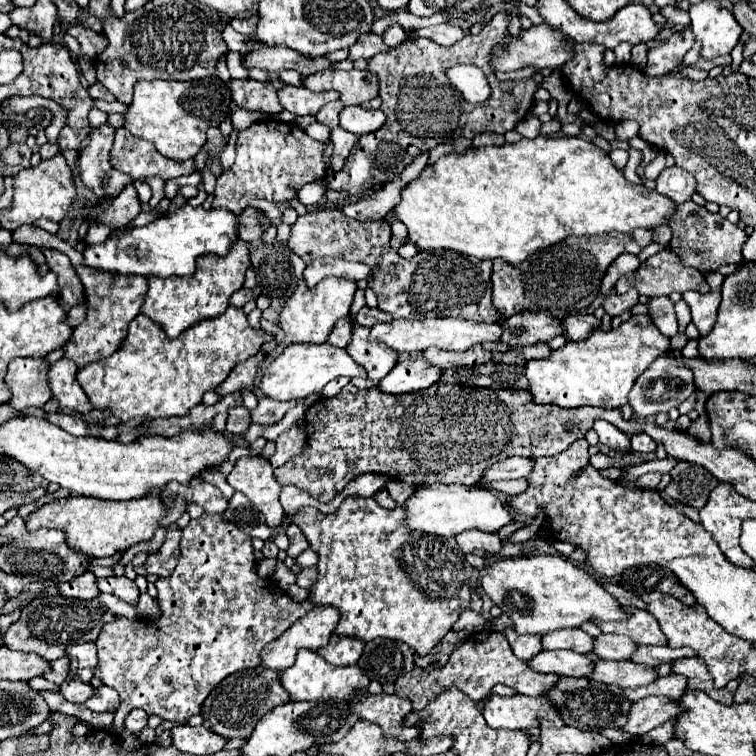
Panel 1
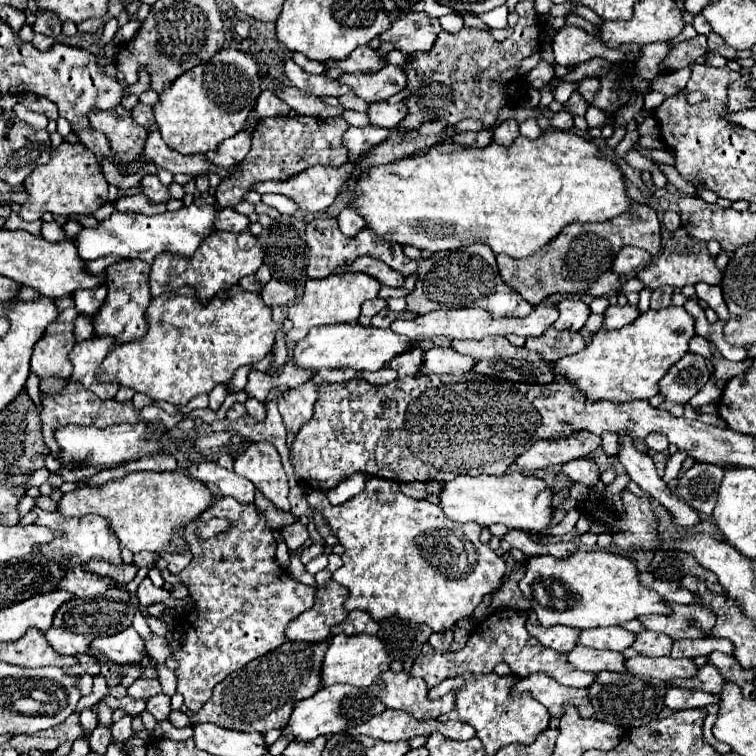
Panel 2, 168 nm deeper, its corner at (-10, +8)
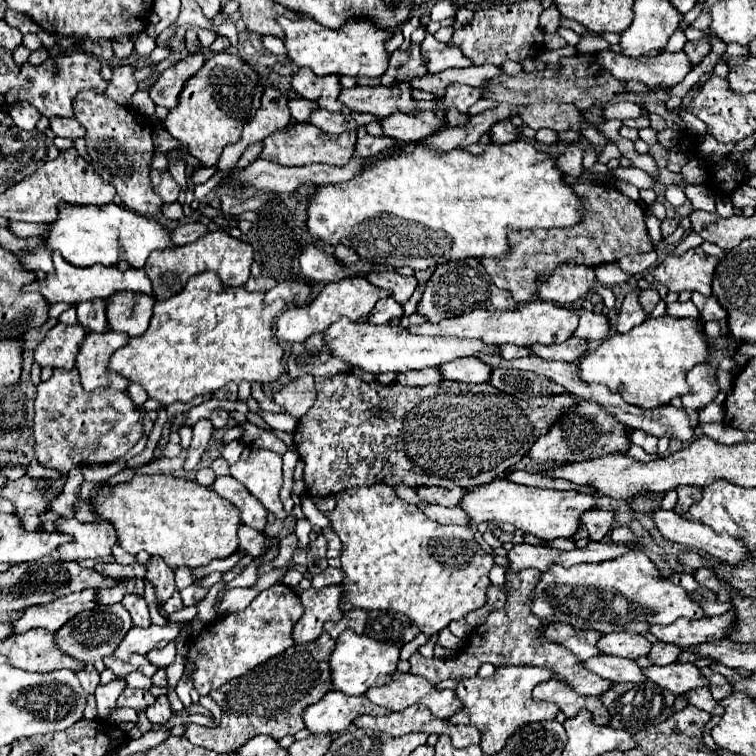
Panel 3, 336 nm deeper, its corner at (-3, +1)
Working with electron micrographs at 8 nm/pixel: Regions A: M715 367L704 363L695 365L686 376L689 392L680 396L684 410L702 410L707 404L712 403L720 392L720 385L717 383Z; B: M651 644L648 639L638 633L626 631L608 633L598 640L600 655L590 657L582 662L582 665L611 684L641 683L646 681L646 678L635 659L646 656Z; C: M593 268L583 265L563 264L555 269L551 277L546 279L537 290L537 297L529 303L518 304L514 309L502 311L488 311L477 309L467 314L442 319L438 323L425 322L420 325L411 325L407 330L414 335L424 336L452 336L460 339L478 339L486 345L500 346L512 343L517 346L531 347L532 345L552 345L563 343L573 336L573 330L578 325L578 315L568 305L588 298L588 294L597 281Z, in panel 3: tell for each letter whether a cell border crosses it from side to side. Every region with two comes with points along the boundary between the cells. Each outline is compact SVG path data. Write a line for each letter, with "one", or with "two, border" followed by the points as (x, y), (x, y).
A: one
B: two, border (600, 654), (613, 654), (634, 660)
C: two, border (537, 298), (552, 302), (567, 306)

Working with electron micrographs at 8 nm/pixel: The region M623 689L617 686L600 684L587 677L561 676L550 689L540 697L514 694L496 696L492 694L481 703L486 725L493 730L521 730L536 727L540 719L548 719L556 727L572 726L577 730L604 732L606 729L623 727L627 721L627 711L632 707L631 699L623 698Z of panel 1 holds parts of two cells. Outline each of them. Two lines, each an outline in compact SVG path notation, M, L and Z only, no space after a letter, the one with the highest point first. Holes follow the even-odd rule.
M561 676L550 689L543 692L543 697L551 703L565 726L589 732L604 732L606 729L623 727L627 721L627 711L632 707L631 699L623 698L623 689L617 686L600 684L587 677Z
M492 694L481 703L481 710L486 725L493 730L521 730L536 727L540 719L548 719L556 727L563 727L564 721L553 710L546 697L496 696Z

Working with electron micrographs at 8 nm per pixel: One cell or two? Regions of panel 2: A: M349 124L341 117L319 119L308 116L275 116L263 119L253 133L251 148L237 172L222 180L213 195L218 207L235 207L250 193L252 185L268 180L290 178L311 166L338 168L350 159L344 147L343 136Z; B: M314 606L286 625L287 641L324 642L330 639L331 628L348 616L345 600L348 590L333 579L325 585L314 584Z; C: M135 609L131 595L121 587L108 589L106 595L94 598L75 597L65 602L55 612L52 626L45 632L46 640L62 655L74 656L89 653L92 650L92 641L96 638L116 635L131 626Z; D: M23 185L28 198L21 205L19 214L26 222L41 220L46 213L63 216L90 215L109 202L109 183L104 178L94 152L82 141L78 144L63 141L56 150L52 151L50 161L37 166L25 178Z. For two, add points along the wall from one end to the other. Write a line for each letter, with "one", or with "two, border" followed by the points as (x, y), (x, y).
A: one
B: one
C: one
D: one

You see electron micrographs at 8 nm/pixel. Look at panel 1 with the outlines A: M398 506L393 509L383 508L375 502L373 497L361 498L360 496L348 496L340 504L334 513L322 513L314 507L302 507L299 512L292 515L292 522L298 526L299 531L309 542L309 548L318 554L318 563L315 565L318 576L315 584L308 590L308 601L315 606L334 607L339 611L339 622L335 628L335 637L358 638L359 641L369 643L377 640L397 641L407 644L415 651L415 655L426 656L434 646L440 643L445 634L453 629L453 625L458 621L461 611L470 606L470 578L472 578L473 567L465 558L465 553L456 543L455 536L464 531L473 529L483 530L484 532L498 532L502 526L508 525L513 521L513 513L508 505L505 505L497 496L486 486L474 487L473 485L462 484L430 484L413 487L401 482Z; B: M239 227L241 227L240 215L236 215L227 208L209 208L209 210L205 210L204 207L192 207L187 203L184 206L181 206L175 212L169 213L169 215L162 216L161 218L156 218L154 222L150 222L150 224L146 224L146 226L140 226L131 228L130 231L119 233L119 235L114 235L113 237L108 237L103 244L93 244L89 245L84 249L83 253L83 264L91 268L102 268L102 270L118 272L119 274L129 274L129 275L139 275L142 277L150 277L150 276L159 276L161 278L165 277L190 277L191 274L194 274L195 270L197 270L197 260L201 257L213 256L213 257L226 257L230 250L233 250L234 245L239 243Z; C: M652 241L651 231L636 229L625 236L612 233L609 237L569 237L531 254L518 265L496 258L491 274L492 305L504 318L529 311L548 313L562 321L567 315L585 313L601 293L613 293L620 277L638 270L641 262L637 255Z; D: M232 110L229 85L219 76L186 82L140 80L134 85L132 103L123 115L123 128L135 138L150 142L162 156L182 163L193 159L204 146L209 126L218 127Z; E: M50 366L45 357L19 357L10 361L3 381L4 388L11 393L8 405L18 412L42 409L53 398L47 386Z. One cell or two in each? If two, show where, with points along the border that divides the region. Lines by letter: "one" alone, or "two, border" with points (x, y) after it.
A: two, border (415, 487), (403, 502), (405, 516), (402, 524), (420, 532), (454, 537)
B: one
C: two, border (636, 255), (627, 252), (622, 253), (605, 270), (599, 286), (600, 293)
D: one
E: one

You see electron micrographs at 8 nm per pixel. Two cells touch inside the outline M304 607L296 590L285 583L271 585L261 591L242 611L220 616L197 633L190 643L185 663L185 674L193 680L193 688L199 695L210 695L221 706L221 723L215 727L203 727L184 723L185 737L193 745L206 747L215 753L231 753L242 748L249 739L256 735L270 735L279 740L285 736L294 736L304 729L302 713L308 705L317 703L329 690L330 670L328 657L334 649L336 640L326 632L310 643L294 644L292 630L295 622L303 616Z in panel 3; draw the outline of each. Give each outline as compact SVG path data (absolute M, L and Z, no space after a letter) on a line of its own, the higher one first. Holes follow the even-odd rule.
M281 582L261 591L246 609L220 616L208 624L190 642L191 648L186 655L184 673L193 680L195 691L207 696L227 681L245 676L256 665L285 652L294 645L292 630L303 612L299 594Z
M323 632L318 639L310 643L294 644L279 653L279 656L256 665L245 676L234 678L221 685L221 688L210 691L211 699L223 709L221 723L215 727L203 727L185 722L182 737L193 745L225 754L242 748L249 739L259 734L270 735L276 740L294 736L305 727L302 720L305 708L317 703L332 690L328 657L335 642L329 634Z

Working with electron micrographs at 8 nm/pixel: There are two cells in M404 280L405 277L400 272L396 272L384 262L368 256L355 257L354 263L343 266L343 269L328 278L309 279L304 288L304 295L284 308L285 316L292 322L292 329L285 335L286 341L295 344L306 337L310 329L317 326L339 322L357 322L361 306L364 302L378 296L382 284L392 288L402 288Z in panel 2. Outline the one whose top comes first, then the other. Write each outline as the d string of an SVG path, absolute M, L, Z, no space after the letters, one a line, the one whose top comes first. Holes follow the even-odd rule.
M368 256L355 257L354 263L343 266L343 269L338 270L338 273L355 271L364 272L364 274L368 274L368 276L372 276L372 278L376 278L382 284L392 288L402 288L404 286L404 275L392 270L390 266L380 260L376 260L376 258Z
M364 272L335 273L324 279L309 279L304 288L304 295L284 308L285 316L292 322L292 329L286 332L287 342L295 344L302 340L310 329L339 322L357 322L364 302L378 296L382 283L364 274Z

